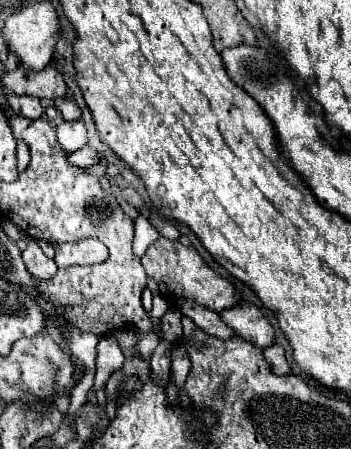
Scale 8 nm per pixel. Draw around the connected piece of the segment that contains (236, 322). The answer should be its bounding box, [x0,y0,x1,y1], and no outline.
[220,304,276,348]

